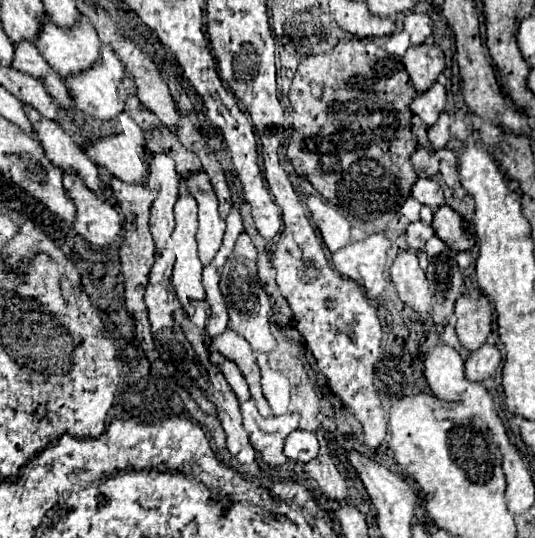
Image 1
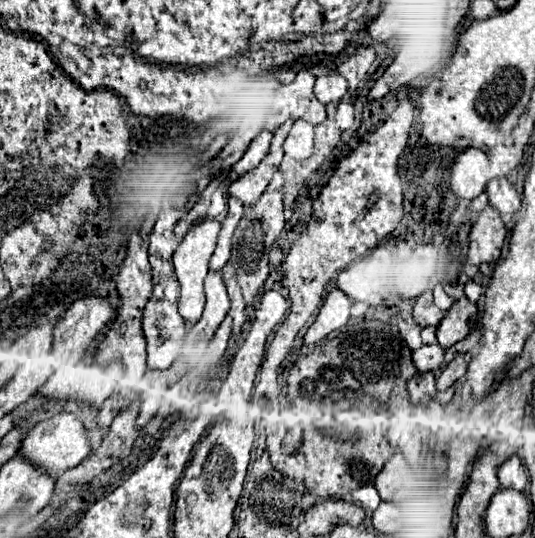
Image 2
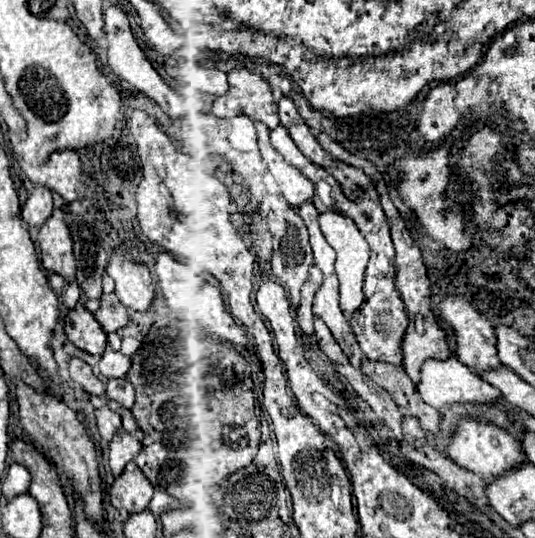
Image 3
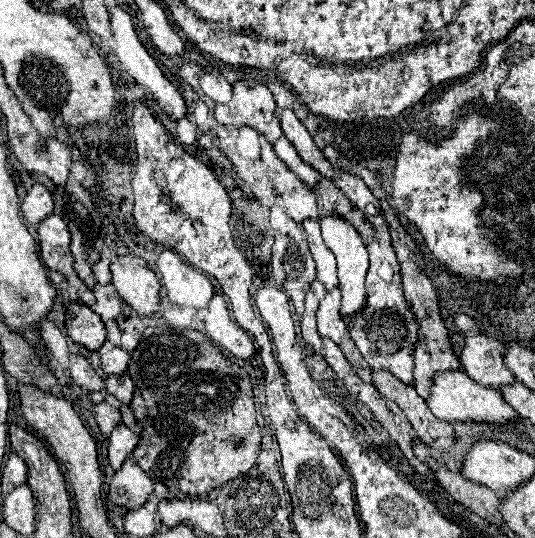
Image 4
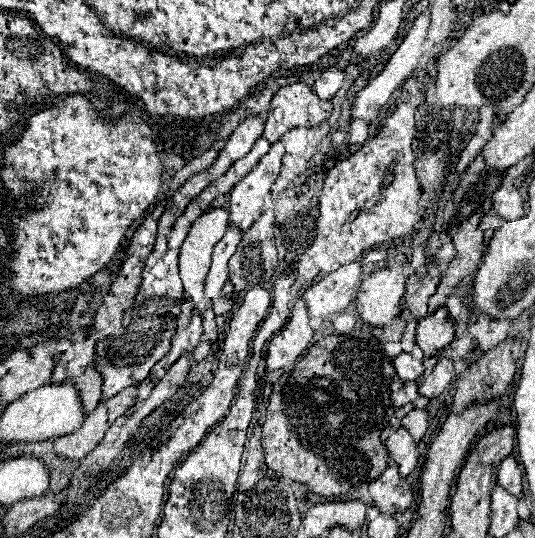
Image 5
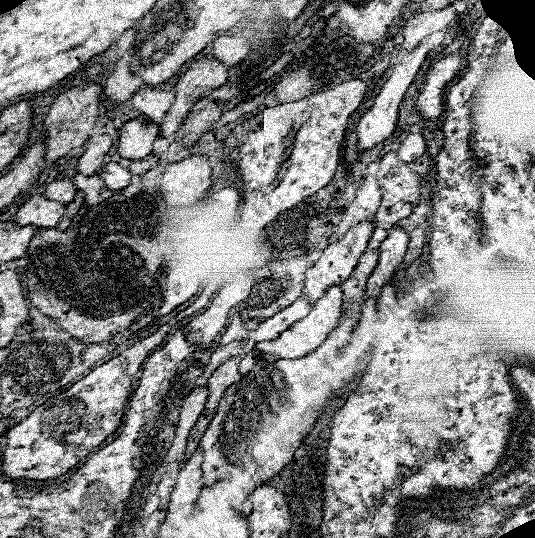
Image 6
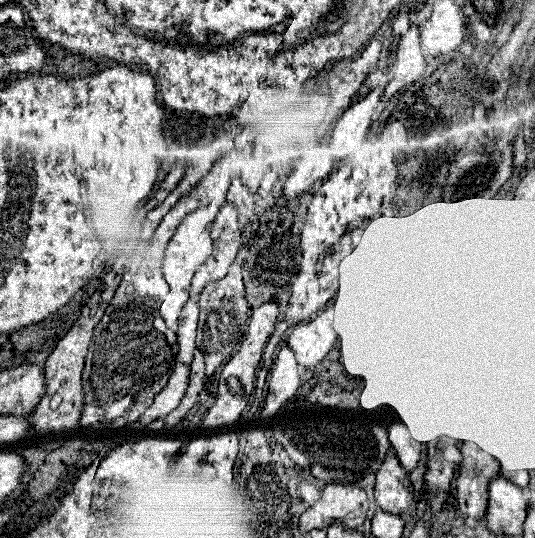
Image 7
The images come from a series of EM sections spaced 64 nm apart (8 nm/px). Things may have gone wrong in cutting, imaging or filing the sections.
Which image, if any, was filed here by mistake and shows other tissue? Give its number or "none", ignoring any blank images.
none

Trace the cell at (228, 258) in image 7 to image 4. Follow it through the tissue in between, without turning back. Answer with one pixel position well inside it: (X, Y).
(300, 202)

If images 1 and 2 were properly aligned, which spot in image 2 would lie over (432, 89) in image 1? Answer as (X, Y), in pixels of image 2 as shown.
(407, 456)

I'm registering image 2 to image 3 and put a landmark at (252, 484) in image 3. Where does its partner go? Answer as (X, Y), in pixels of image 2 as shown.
(274, 489)

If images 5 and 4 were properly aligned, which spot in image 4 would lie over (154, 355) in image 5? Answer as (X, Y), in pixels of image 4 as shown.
(368, 351)

